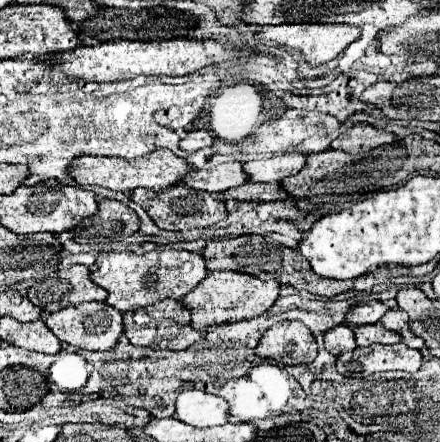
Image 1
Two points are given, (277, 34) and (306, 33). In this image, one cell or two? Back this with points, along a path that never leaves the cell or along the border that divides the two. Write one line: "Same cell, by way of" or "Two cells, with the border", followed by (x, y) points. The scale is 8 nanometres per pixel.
Same cell, by way of (291, 32)

